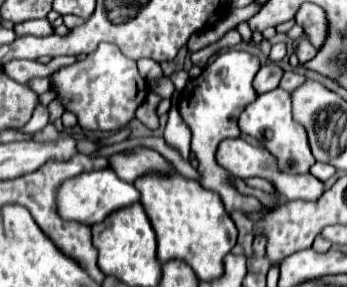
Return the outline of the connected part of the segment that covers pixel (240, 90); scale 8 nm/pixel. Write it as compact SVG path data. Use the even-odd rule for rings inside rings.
M227 50L219 54L215 62L201 72L201 76L189 80L185 86L185 92L181 92L181 98L179 98L179 114L191 130L191 152L195 152L199 160L199 168L197 168L199 182L203 188L213 190L221 196L225 210L229 214L233 210L239 210L243 214L261 212L261 202L253 196L241 194L235 188L233 176L215 162L215 152L219 142L225 138L239 138L241 134L237 128L237 118L245 110L245 106L257 98L251 86L257 70L259 70L259 60L255 56L241 50Z

